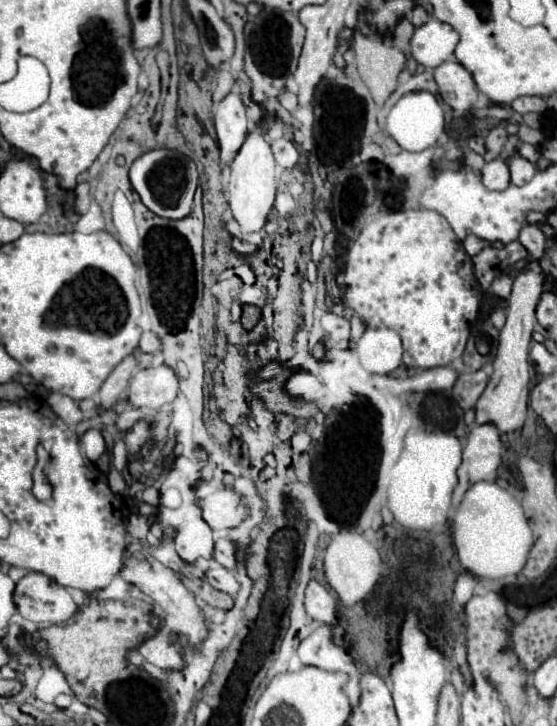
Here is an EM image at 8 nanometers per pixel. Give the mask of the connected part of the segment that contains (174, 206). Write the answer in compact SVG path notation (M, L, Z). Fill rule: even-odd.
M159 148L151 152L143 152L129 170L129 180L133 190L139 194L141 202L157 216L167 220L181 220L191 214L193 208L193 196L199 186L199 170L197 162L171 148Z

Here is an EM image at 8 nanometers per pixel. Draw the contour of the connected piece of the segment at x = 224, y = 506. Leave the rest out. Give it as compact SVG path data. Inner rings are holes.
M223 488L205 500L199 502L203 520L211 526L211 530L227 530L245 520L247 510L243 506L241 496L235 490Z

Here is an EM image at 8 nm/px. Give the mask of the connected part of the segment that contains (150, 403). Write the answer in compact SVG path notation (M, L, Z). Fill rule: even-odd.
M161 364L155 368L145 368L133 374L129 382L127 400L135 408L159 410L165 404L171 404L179 394L179 382L175 372Z

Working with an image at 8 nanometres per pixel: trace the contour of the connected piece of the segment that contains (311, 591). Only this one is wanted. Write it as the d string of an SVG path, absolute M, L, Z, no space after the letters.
M311 580L311 584L307 586L307 592L305 592L305 608L307 608L307 614L315 622L329 624L329 626L335 626L337 624L337 618L339 618L337 602L329 594L329 590L323 588L315 580Z

